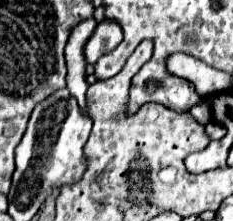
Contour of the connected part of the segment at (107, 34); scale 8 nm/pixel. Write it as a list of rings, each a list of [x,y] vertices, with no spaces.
[[[103,19],[95,33],[91,35],[89,43],[85,45],[85,59],[87,63],[95,63],[99,57],[103,57],[105,53],[109,53],[111,49],[115,49],[123,39],[123,29],[117,21],[107,21]]]

